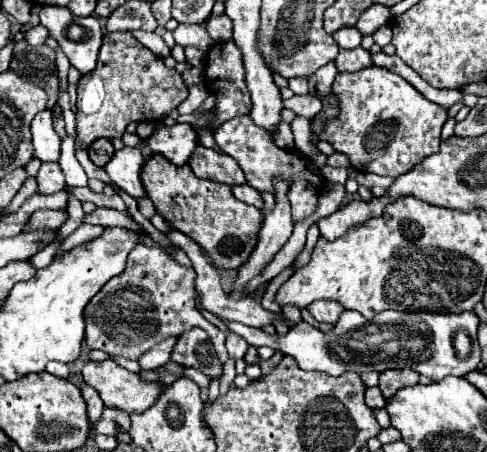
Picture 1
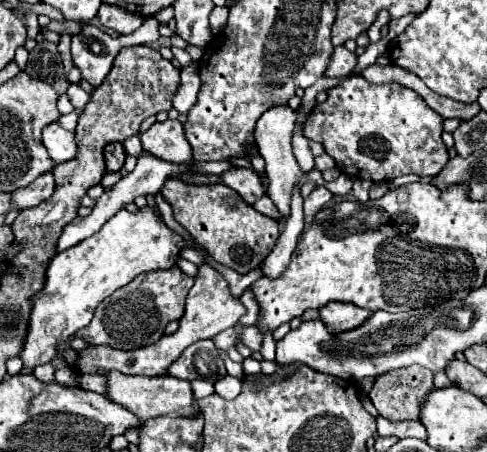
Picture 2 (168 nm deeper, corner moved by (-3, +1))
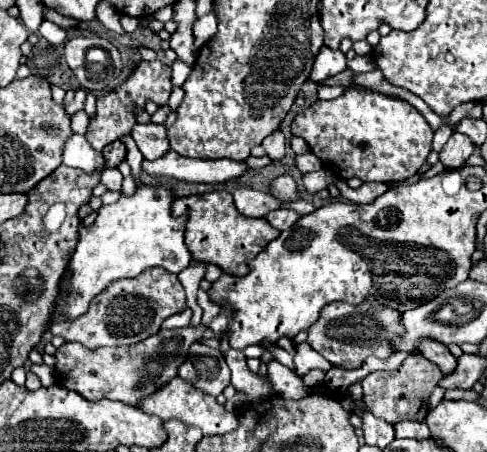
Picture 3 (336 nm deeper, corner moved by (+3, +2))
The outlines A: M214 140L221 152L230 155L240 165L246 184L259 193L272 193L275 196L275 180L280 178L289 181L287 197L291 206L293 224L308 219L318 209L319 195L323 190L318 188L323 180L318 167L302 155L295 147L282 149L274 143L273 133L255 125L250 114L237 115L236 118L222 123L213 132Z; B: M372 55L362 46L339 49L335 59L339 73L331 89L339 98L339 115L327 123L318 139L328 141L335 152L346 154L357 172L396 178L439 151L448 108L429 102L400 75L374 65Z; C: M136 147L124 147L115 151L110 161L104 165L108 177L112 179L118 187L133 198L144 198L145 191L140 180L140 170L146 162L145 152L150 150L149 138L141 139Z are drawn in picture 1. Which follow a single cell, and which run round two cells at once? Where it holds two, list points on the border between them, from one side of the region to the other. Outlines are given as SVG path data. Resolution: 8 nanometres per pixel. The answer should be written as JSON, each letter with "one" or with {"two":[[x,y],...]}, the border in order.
{"A":"one","B":{"two":[[372,64],[360,70],[339,72]]},"C":"one"}

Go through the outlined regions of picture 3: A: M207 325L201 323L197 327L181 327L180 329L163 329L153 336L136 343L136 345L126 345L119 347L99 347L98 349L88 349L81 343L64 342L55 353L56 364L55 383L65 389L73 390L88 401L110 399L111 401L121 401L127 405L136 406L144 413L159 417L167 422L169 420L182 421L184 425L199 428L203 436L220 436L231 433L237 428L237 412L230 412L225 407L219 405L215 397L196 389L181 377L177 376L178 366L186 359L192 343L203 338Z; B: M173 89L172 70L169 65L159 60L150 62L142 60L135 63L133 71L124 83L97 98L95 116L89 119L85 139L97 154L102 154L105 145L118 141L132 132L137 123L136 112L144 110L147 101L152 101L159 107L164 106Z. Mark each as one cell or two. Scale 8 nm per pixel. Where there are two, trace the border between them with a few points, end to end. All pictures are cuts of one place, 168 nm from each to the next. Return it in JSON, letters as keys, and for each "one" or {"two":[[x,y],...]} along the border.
{"A":{"two":[[176,376],[173,376],[152,392],[144,395],[136,405]]},"B":"one"}

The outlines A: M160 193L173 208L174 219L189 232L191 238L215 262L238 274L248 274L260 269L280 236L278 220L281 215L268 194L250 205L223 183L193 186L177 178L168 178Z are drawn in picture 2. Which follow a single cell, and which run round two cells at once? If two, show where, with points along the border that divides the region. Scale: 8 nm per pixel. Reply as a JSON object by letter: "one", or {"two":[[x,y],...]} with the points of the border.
{"A":{"two":[[252,204],[255,210],[277,221]]}}

